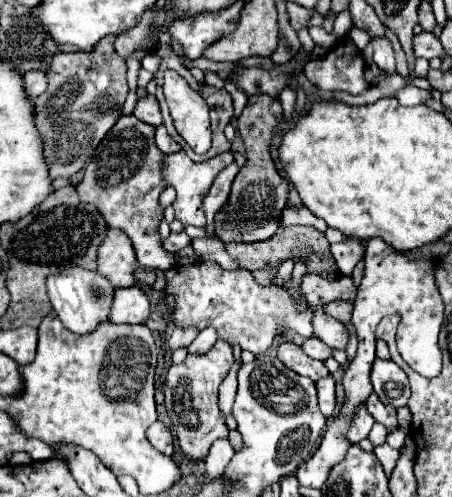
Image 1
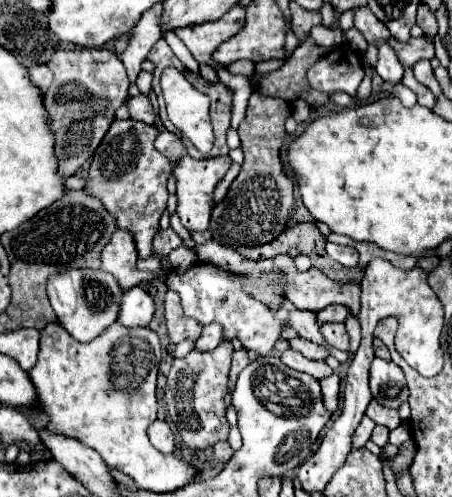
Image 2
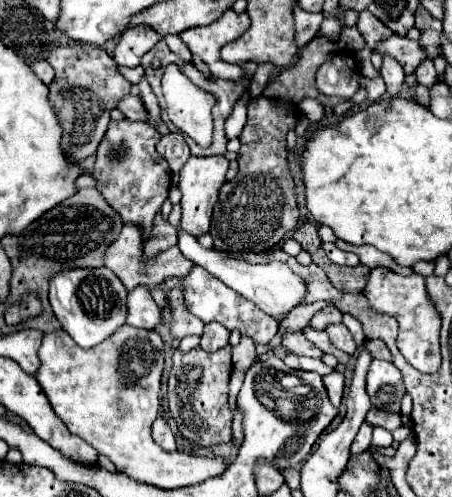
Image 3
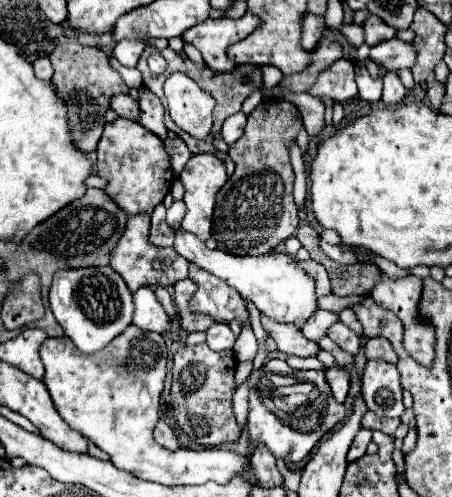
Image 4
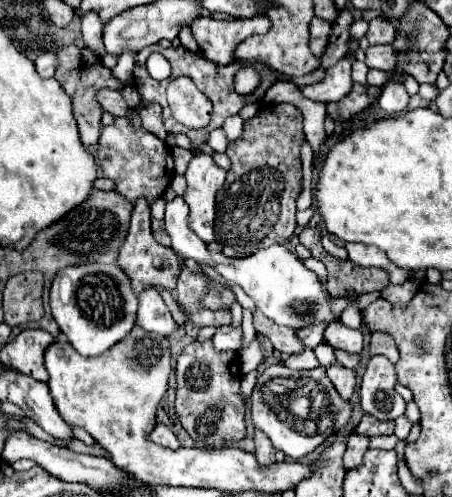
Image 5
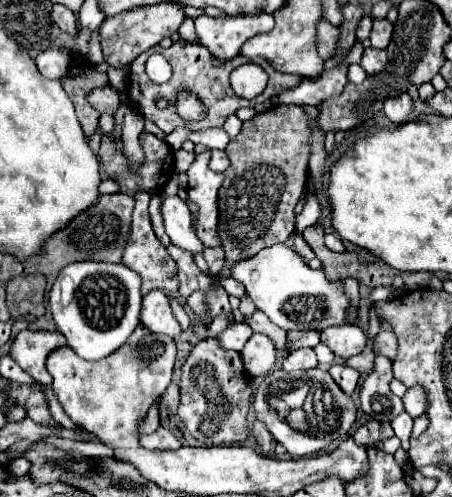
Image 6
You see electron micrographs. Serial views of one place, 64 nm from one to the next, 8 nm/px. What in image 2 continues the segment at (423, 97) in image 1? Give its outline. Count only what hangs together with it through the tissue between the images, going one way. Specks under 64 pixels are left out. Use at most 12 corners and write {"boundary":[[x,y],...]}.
{"boundary":[[397,84],[393,95],[406,107],[417,103],[417,96],[408,87]]}

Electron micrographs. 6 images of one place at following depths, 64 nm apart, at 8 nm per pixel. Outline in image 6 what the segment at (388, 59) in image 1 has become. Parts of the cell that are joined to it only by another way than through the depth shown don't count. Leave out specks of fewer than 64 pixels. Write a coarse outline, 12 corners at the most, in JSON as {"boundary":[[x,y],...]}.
{"boundary":[[408,92],[388,96],[384,114],[394,124],[412,120]]}

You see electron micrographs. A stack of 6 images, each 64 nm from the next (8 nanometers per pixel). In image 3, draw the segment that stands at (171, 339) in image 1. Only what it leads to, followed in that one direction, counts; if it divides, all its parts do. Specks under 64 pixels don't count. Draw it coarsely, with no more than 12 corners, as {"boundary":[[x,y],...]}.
{"boundary":[[182,290],[168,292],[170,334],[200,336],[204,322],[184,308]]}

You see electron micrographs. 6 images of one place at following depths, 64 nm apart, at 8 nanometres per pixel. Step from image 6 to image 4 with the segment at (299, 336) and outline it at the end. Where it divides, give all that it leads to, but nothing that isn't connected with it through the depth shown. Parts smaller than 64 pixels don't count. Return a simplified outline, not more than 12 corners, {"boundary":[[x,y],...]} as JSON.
{"boundary":[[318,310],[306,324],[304,336],[316,342],[338,322],[338,314]]}

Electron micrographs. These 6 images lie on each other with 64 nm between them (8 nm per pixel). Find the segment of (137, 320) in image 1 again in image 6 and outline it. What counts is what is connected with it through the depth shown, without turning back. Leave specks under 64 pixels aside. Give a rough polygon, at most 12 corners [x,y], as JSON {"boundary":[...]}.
{"boundary":[[144,296],[140,322],[150,332],[176,338],[182,332],[168,296]]}

